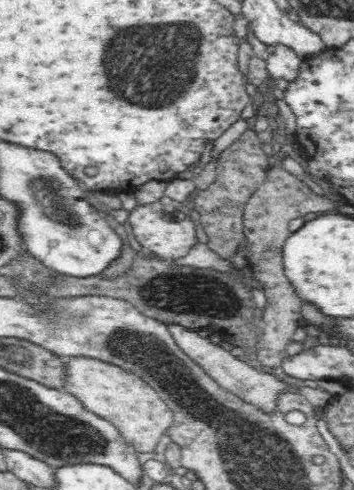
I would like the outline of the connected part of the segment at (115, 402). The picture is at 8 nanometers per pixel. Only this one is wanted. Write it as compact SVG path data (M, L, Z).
M84 356L67 357L64 362L67 367L65 390L78 398L89 412L114 424L125 443L139 456L152 456L174 417L157 391L141 377L111 363Z

